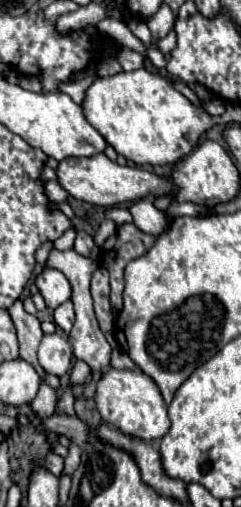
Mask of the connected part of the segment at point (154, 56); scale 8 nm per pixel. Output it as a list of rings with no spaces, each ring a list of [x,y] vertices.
[[[155,45],[147,49],[147,57],[156,69],[163,69],[166,67],[165,55],[157,50]]]

